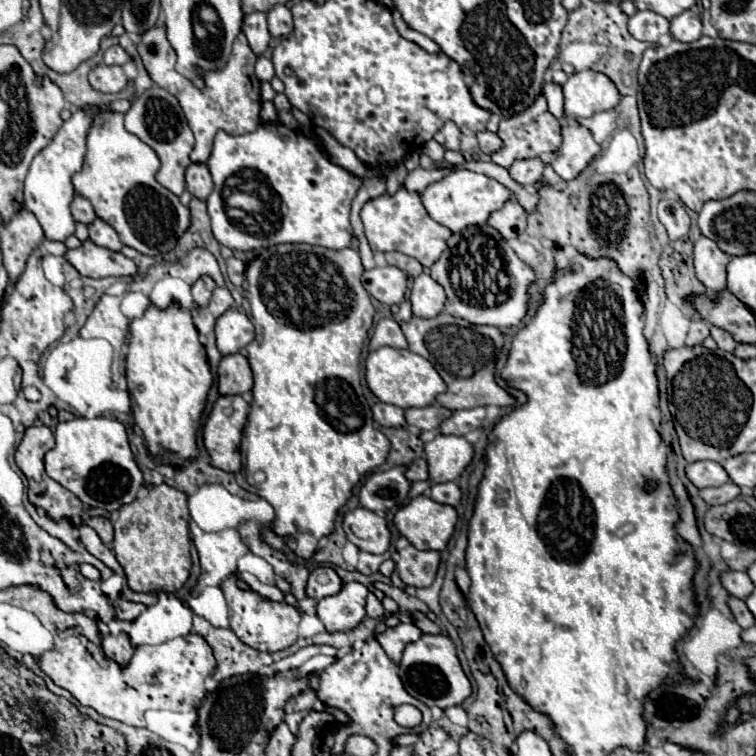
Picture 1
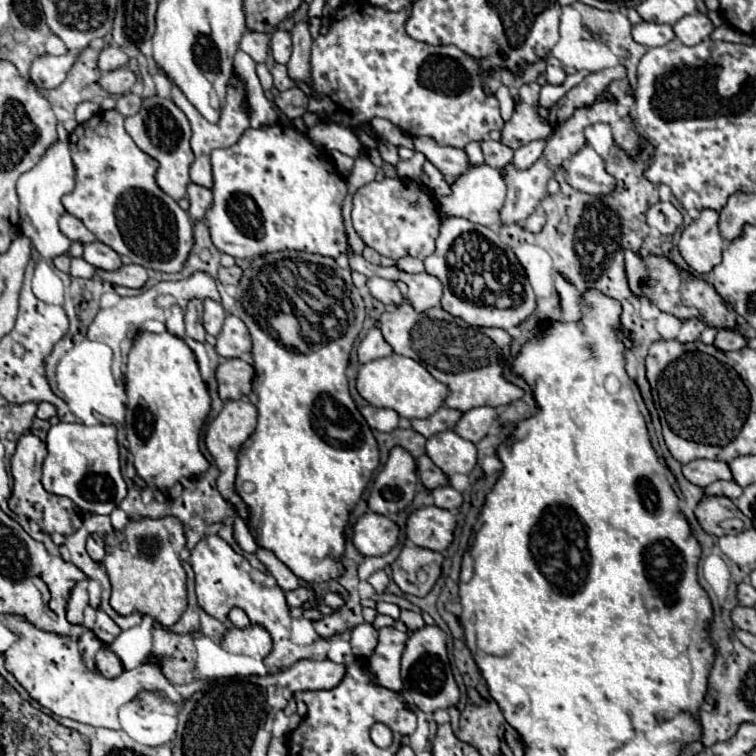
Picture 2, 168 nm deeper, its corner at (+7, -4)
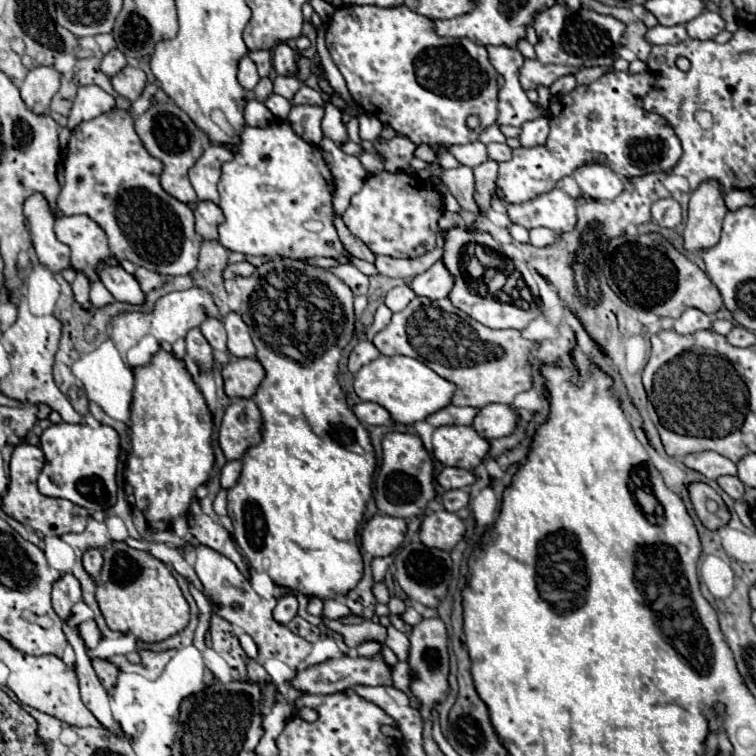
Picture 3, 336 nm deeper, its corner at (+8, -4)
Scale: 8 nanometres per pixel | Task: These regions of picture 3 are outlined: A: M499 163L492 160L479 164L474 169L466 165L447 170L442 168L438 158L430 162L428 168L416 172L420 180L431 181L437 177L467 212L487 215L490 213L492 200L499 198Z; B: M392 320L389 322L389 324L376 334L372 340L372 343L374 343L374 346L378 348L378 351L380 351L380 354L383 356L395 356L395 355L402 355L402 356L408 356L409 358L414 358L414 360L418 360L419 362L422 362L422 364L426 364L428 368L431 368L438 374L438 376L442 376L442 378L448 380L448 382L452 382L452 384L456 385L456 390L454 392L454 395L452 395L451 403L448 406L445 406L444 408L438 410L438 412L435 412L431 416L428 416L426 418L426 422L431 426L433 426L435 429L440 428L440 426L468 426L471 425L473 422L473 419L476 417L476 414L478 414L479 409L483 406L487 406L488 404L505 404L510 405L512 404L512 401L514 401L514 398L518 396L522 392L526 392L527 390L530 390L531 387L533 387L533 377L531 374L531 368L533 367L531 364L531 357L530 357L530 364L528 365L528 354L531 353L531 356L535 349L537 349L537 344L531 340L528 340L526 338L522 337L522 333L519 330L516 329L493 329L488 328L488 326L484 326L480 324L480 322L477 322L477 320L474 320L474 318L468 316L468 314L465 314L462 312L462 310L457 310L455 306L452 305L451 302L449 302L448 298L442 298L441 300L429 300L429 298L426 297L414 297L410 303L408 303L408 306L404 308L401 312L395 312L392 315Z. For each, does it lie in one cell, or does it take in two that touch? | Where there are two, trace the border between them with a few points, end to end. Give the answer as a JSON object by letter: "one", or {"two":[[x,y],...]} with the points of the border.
{"A":{"two":[[473,169],[474,189],[472,191],[472,199],[475,202],[478,213]]},"B":{"two":[[450,403],[459,406],[476,407],[478,409]]}}

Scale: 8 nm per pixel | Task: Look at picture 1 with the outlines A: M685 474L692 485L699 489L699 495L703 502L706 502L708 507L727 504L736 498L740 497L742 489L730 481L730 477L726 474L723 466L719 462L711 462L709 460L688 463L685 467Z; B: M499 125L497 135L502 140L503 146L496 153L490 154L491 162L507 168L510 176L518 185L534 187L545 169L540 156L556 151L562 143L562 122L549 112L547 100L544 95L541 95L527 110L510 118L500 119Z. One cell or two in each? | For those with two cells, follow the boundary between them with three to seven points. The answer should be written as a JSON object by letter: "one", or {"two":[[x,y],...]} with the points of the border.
{"A":{"two":[[729,481],[722,485],[699,489]]},"B":{"two":[[539,157],[516,159],[508,169]]}}

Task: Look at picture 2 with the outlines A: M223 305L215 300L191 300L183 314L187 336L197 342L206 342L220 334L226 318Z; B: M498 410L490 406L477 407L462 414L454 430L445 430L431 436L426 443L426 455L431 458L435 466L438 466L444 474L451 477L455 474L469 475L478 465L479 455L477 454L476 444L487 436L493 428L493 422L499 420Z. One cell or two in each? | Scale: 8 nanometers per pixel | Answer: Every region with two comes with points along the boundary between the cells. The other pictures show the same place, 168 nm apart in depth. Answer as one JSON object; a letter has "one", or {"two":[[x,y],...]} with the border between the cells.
{"A":{"two":[[203,301],[201,323],[207,337]]},"B":{"two":[[453,431],[456,431],[462,437],[475,444]]}}

